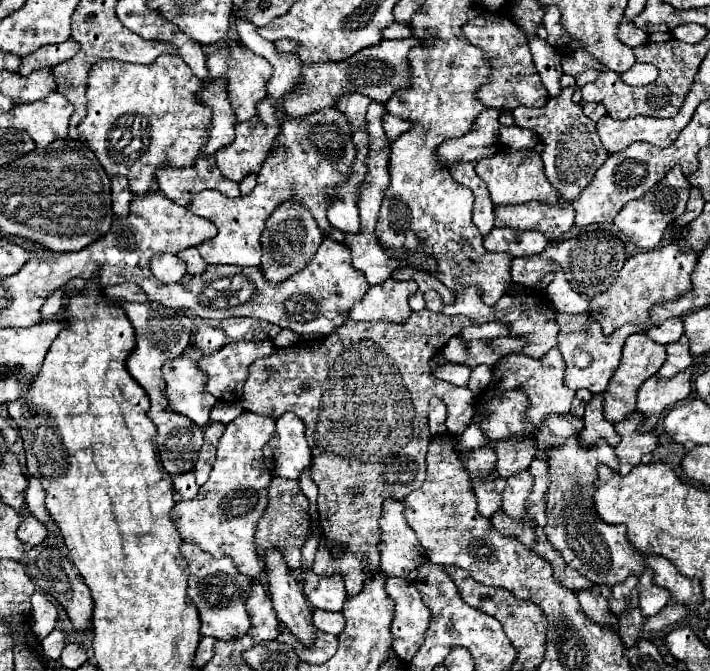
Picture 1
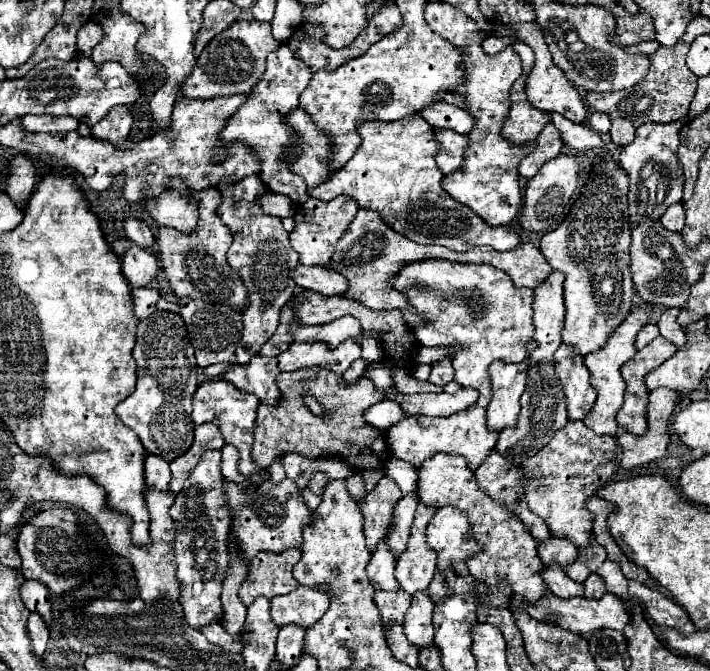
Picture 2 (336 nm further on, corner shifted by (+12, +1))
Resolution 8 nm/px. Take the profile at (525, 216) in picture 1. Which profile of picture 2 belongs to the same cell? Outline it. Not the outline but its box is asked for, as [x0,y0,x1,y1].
[424,1,536,225]

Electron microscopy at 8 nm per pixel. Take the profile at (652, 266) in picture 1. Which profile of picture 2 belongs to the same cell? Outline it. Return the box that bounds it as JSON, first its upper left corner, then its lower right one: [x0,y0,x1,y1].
[584,307,648,435]

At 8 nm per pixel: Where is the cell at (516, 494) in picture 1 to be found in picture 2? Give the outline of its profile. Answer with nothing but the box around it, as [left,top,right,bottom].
[496,363,568,463]

